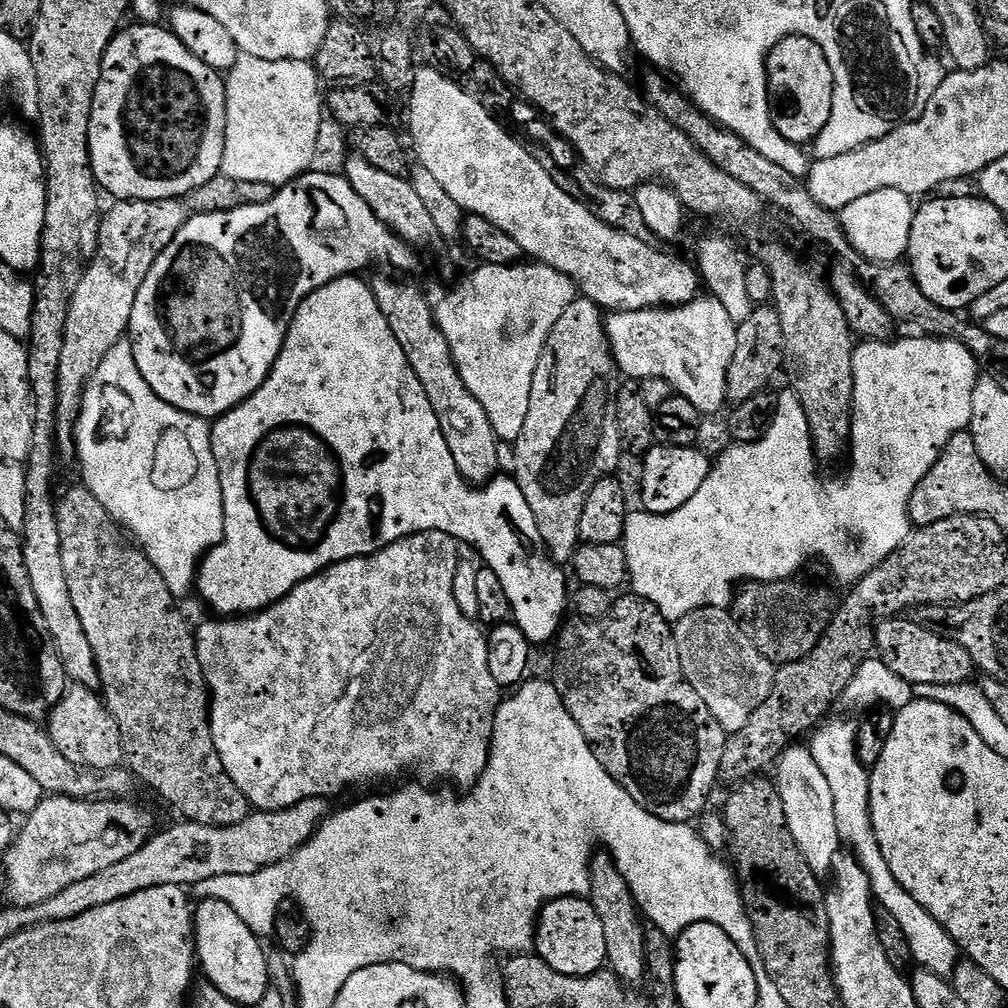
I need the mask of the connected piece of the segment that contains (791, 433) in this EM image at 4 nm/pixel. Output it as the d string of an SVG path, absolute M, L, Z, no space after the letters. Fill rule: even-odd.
M899 338L893 339L891 342L885 342L883 340L864 340L857 343L852 350L852 369L854 370L854 402L852 403L852 439L850 441L850 457L852 456L852 469L849 470L845 476L840 476L837 480L823 480L820 477L818 467L818 461L816 459L816 452L812 449L812 435L810 434L810 426L806 422L806 414L802 410L802 406L798 402L795 392L791 390L781 391L779 393L779 404L777 406L777 416L774 418L773 425L769 427L767 434L762 437L760 441L756 441L753 444L740 444L733 443L732 448L728 448L720 457L715 457L710 474L706 478L706 482L702 482L702 486L698 490L698 494L694 494L694 498L690 498L690 502L686 502L686 506L682 506L678 510L674 510L670 514L665 516L651 516L650 513L643 510L632 510L628 513L628 521L624 527L624 539L622 541L622 547L626 554L626 562L628 563L628 578L630 581L630 588L635 595L640 596L643 600L648 600L654 606L658 606L658 610L662 614L662 618L666 618L670 622L678 621L686 617L686 614L690 614L692 611L696 611L702 607L718 607L727 609L731 605L734 599L734 589L741 582L747 582L750 580L787 580L797 575L796 571L803 566L807 560L812 560L815 556L836 556L843 550L844 544L848 544L852 540L852 535L857 532L860 535L860 540L868 548L848 548L844 552L844 561L840 564L840 572L844 576L849 576L849 581L855 582L861 580L866 574L870 574L872 568L878 567L878 565L887 558L890 554L894 554L894 550L901 548L908 540L908 537L912 535L914 531L914 525L911 520L908 519L908 507L910 506L910 498L914 494L914 490L918 486L918 482L922 482L922 478L926 478L926 474L934 466L934 462L938 462L941 450L946 446L946 442L950 442L950 438L954 438L956 432L965 431L971 425L972 422L972 399L974 398L974 390L976 389L976 381L978 379L978 361L973 356L965 344L958 344L955 340L946 340L943 338L916 338L920 340L899 340Z

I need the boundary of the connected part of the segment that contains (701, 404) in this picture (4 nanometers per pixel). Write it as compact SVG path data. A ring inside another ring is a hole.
M701 294L689 304L613 312L606 320L608 347L625 377L665 379L701 414L718 411L728 400L728 371L736 349L737 327L711 294Z

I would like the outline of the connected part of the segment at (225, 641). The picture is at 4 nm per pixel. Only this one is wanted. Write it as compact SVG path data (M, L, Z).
M419 532L386 546L381 552L376 552L373 556L359 556L353 560L325 568L323 572L301 582L294 590L290 590L290 594L286 594L278 603L271 604L263 612L245 614L239 618L212 618L216 620L208 620L201 628L195 629L198 662L202 662L202 674L208 683L214 746L218 750L218 758L222 758L222 766L226 766L226 774L230 774L230 778L234 778L234 786L238 786L238 790L242 790L242 794L248 799L248 803L253 809L262 812L282 811L286 807L292 807L296 803L302 802L303 799L334 798L339 792L344 792L347 788L354 787L355 784L364 784L367 780L380 780L383 776L396 776L403 768L416 767L421 768L424 772L429 772L432 776L445 776L450 783L457 784L460 790L470 790L476 784L488 765L496 711L500 709L502 703L502 695L500 696L502 687L498 682L494 682L494 677L490 674L490 663L487 661L488 637L485 629L477 621L466 618L466 614L462 614L462 610L458 610L458 602L454 602L454 574L462 559L460 551L462 551L461 545L452 536L447 536L441 532Z

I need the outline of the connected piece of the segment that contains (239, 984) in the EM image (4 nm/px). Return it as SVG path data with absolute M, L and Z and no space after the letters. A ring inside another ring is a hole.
M201 900L194 908L194 947L199 967L204 968L203 979L213 984L226 998L242 1006L258 1006L270 989L268 983L268 960L264 957L264 948L260 945L261 937L252 932L250 926L240 920L238 914L226 904L216 900Z

